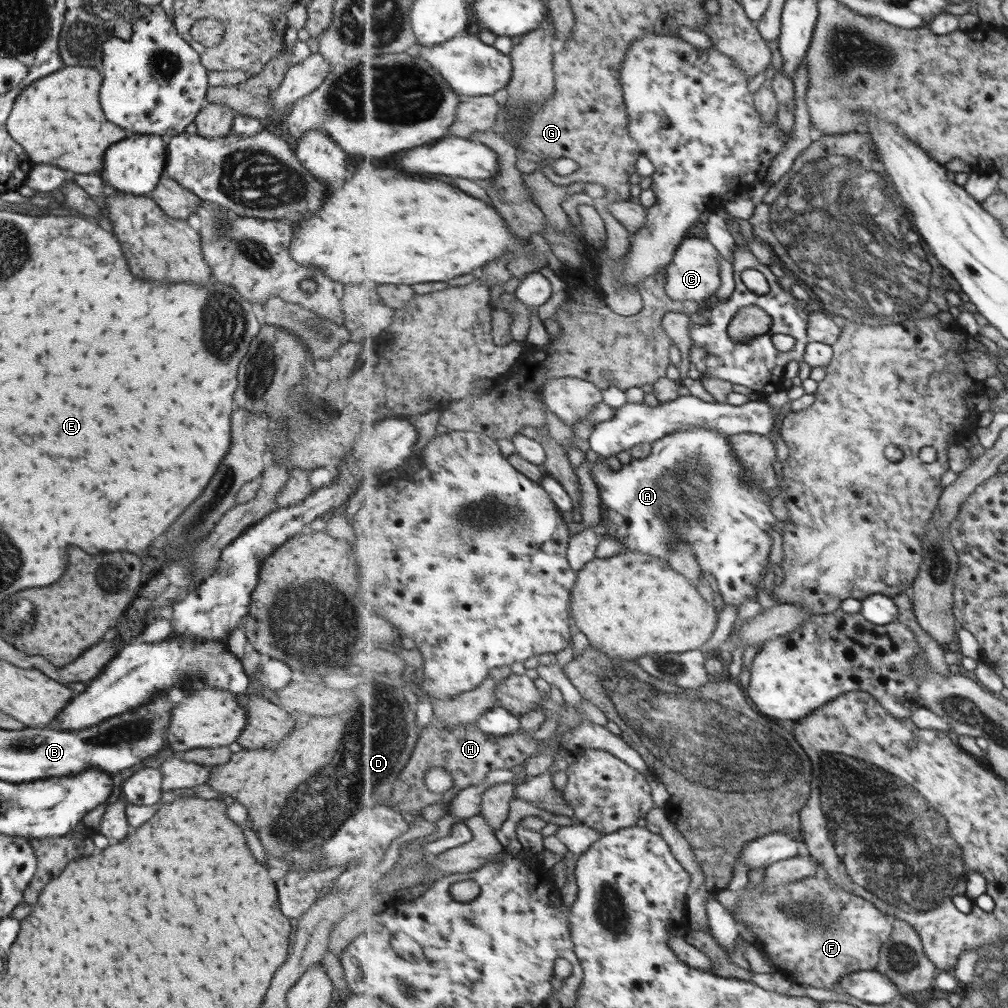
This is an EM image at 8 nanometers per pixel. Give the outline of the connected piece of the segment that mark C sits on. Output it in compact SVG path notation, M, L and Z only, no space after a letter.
M688 237L681 244L675 259L669 264L669 281L667 291L676 301L709 300L722 288L722 262L716 246L704 238Z

